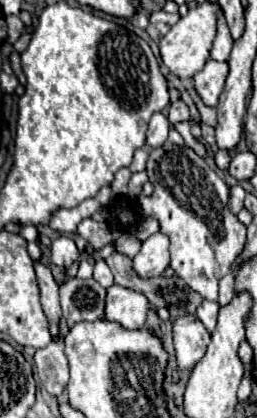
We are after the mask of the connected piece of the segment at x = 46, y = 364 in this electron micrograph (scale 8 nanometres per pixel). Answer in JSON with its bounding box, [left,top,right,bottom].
[35,342,69,396]

